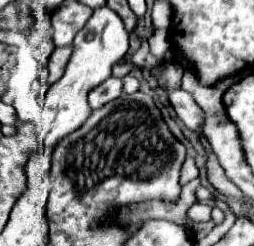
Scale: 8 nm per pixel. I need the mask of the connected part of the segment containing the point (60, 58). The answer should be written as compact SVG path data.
M53 51L53 55L51 55L51 59L49 59L49 65L47 65L47 69L49 69L49 77L47 77L47 83L51 85L53 81L59 81L59 77L63 75L63 69L65 69L65 63L67 63L67 53L63 53L63 51Z

